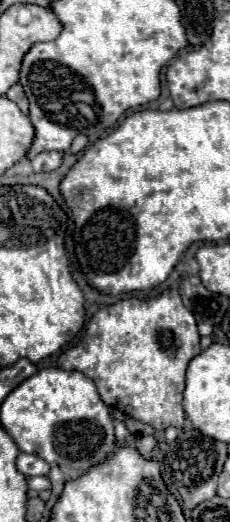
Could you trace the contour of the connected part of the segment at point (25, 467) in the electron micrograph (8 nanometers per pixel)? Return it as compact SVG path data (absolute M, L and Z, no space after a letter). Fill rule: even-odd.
M18 454L18 460L16 460L16 466L18 470L24 474L24 476L46 476L50 466L48 462L44 462L40 456L34 456L34 454Z

